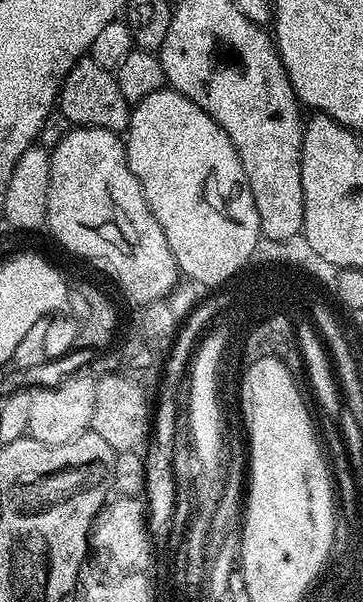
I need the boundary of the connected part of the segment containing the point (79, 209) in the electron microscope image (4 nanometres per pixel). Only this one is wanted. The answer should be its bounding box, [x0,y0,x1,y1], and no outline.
[46,127,181,301]

